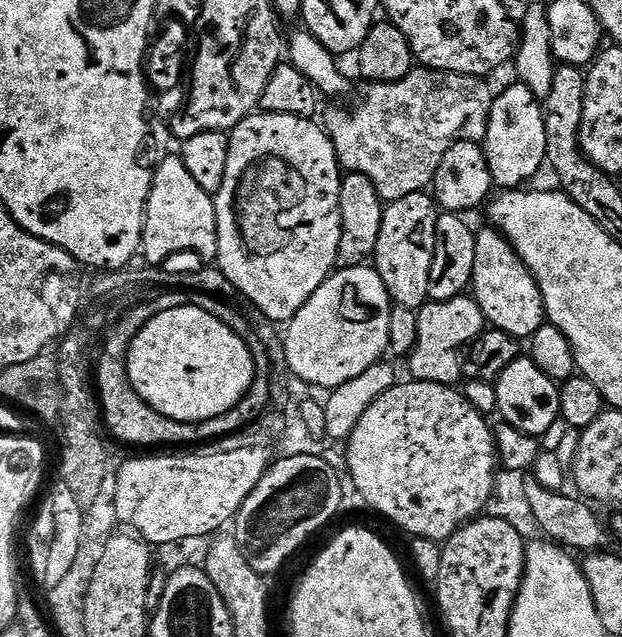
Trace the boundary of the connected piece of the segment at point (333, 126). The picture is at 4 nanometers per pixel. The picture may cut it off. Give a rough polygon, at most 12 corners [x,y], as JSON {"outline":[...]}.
{"outline":[[413,68],[326,121],[385,204],[483,143],[494,90]]}

